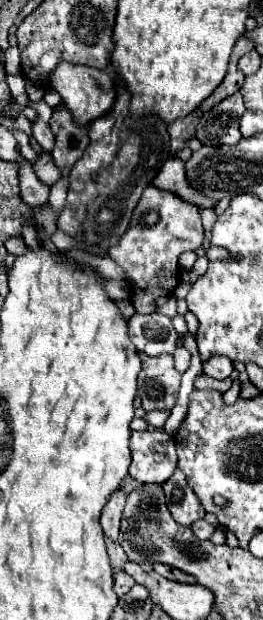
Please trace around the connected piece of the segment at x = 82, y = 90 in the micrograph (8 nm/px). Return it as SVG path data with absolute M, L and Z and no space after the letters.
M60 62L60 66L56 66L56 70L52 72L50 86L62 96L62 102L66 104L78 126L90 126L96 118L106 116L112 110L117 97L115 81L110 72L88 66L76 66L70 62Z

